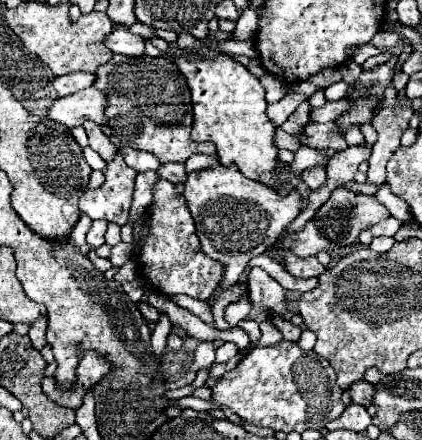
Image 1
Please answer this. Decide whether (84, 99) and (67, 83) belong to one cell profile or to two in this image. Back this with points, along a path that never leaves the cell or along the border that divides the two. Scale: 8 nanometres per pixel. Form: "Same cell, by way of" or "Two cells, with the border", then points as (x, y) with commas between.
Two cells, with the border (58, 96), (66, 96), (67, 94), (72, 94), (78, 92), (79, 90), (90, 88), (93, 85)

